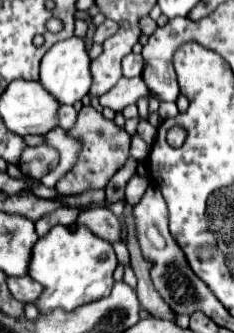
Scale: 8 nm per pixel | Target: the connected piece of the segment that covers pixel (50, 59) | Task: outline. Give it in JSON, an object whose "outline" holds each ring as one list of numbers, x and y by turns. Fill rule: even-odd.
{"outline":[[71,37,65,41,55,43,41,59,41,83,45,89,63,105,73,105,75,101,83,99,91,87,91,71,89,71,89,55,85,41,79,37]]}

